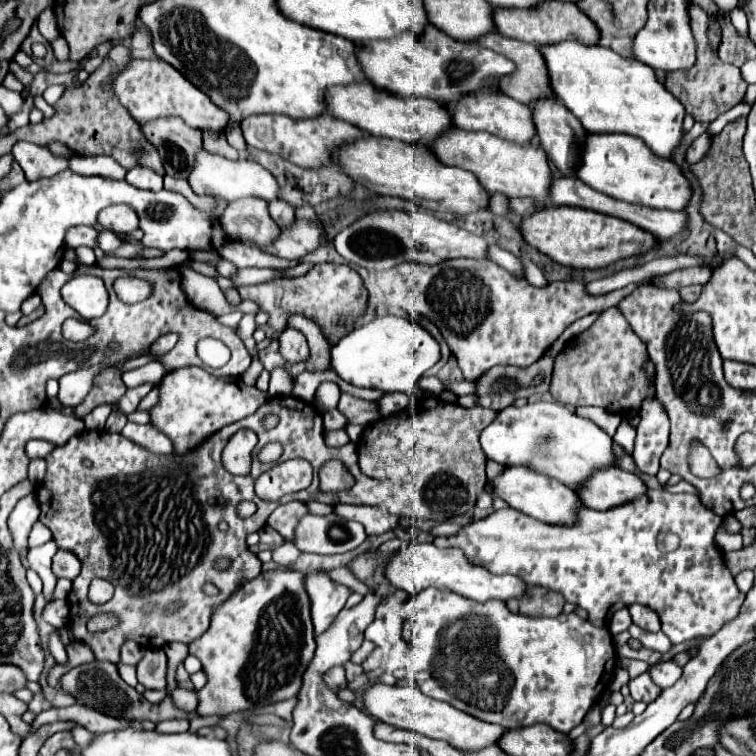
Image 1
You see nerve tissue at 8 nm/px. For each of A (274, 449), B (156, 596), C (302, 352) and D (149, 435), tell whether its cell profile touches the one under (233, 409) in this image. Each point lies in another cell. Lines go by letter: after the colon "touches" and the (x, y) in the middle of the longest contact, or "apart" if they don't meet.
A: apart
B: touches (222, 427)
C: apart
D: touches (164, 434)

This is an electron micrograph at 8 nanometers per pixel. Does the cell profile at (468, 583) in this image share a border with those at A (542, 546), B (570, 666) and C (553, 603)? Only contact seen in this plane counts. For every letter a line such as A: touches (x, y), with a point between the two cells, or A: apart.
A: touches (481, 565)
B: touches (461, 595)
C: touches (517, 598)

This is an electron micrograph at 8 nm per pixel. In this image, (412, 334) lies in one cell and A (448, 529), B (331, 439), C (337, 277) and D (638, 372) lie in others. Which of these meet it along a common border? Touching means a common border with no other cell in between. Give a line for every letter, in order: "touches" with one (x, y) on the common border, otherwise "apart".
A: apart
B: apart
C: touches (341, 336)
D: apart

